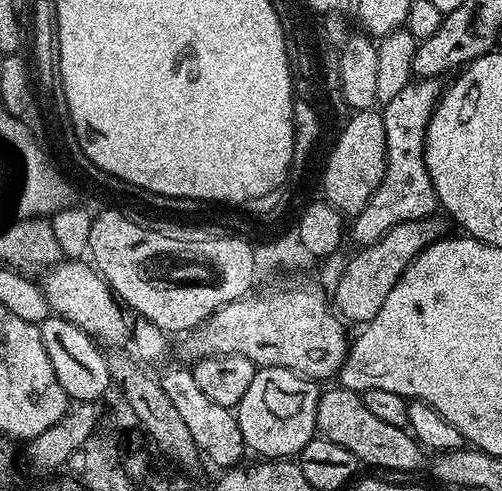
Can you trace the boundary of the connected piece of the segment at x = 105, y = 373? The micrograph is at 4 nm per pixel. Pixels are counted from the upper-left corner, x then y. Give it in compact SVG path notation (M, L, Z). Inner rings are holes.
M49 315L43 319L39 325L41 342L45 342L45 354L49 354L49 362L53 362L53 372L57 374L57 380L65 390L65 394L75 402L95 402L107 392L107 387L112 387L113 381L109 374L107 356L104 349L85 331L77 327L73 322L69 322L63 316Z

